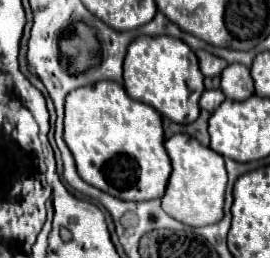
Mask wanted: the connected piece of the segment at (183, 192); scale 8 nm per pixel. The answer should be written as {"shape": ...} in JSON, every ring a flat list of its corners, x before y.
{"shape":[[173,135,165,141,167,155,171,159,173,171,167,185,165,195,161,197,161,207,173,219,191,225,191,227,205,227,213,225,223,219,223,195,227,185,227,171,225,161,215,151,199,145,197,139,189,135]]}

